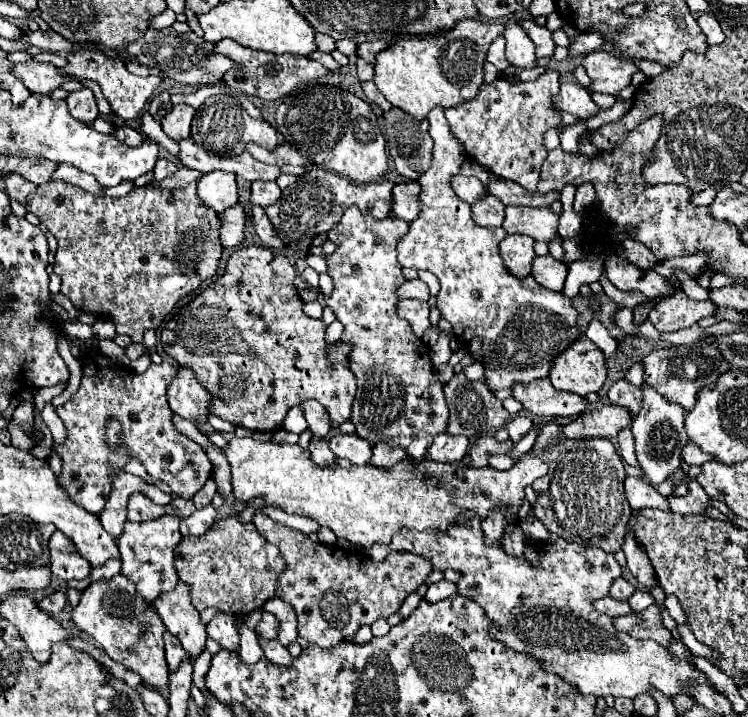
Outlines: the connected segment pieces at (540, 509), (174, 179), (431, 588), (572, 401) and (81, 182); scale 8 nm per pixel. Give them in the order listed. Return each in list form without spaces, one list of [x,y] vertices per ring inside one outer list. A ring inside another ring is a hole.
[[[546,423],[528,455],[544,459],[548,473],[536,479],[534,517],[542,521],[550,533],[572,539],[584,547],[598,547],[618,553],[626,535],[626,523],[632,509],[624,495],[624,463],[620,461],[610,439],[562,439],[562,425]],[[556,441],[556,443],[554,443]]]
[[[180,167],[178,168],[178,171],[172,175],[172,177],[164,179],[162,183],[156,183],[156,181],[152,181],[150,185],[154,185],[154,187],[164,187],[164,189],[182,189],[189,183],[197,181],[202,176],[203,173],[198,170],[188,169],[187,167]]]
[[[446,579],[434,583],[434,585],[428,585],[428,591],[426,591],[426,599],[436,603],[436,601],[442,601],[446,597],[450,597],[452,593],[456,593],[456,583],[450,583]]]
[[[536,379],[528,385],[514,385],[512,397],[538,417],[574,417],[588,407],[588,401],[576,393],[556,391],[550,379]]]
[[[58,165],[56,173],[54,173],[54,179],[62,179],[66,183],[78,185],[84,191],[92,193],[94,197],[102,197],[104,195],[104,187],[100,187],[100,183],[96,183],[96,179],[92,179],[92,175],[86,175],[84,171],[80,171],[80,169],[72,167],[72,165]]]

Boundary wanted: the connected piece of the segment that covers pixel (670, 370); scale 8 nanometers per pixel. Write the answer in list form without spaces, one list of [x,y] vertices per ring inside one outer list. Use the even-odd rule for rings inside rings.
[[[702,335],[694,345],[658,349],[644,357],[644,381],[652,385],[658,393],[662,393],[666,399],[680,403],[686,411],[694,407],[696,395],[702,385],[712,387],[718,377],[730,369],[732,365],[724,359],[724,355],[720,355],[720,347],[716,343],[716,337],[712,335]]]

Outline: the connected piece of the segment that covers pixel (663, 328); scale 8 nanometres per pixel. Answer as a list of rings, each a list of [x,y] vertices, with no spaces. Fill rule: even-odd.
[[[680,289],[650,311],[650,321],[658,331],[670,333],[692,327],[698,319],[712,317],[714,311],[718,311],[718,307],[712,301],[688,299]]]

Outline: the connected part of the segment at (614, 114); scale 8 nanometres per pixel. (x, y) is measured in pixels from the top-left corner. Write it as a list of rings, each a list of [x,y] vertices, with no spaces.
[[[623,101],[622,103],[615,103],[611,108],[606,110],[600,110],[594,117],[591,117],[586,121],[588,129],[598,129],[598,127],[607,124],[612,121],[617,121],[620,117],[631,108],[631,101]]]

